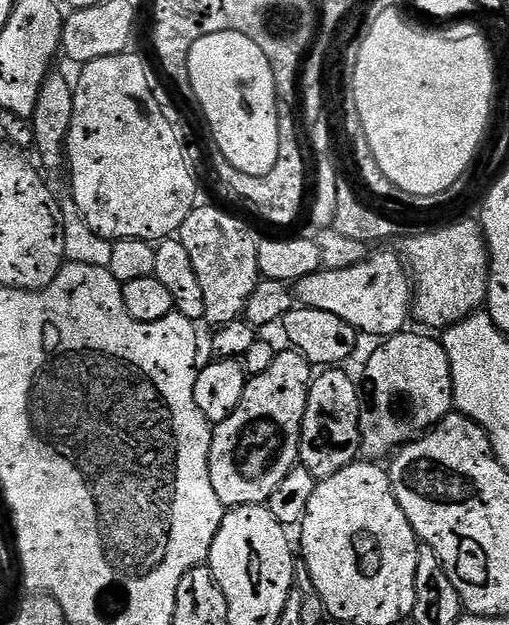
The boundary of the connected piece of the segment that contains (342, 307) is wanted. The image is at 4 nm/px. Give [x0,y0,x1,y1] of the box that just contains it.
[295,251,413,338]

